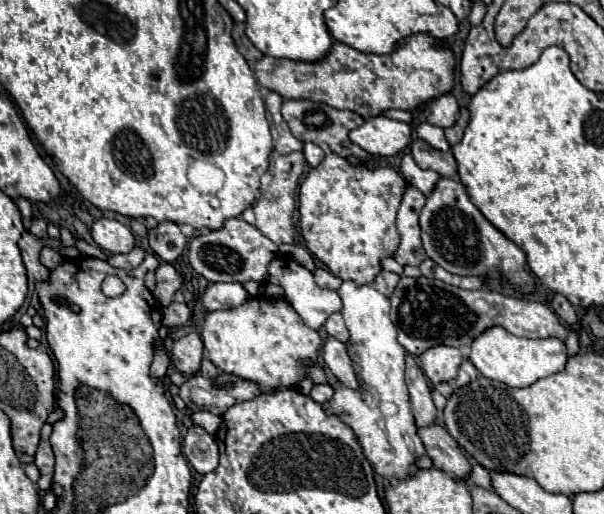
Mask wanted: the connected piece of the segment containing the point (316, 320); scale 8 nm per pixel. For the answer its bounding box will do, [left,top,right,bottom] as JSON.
[262,256,342,330]

